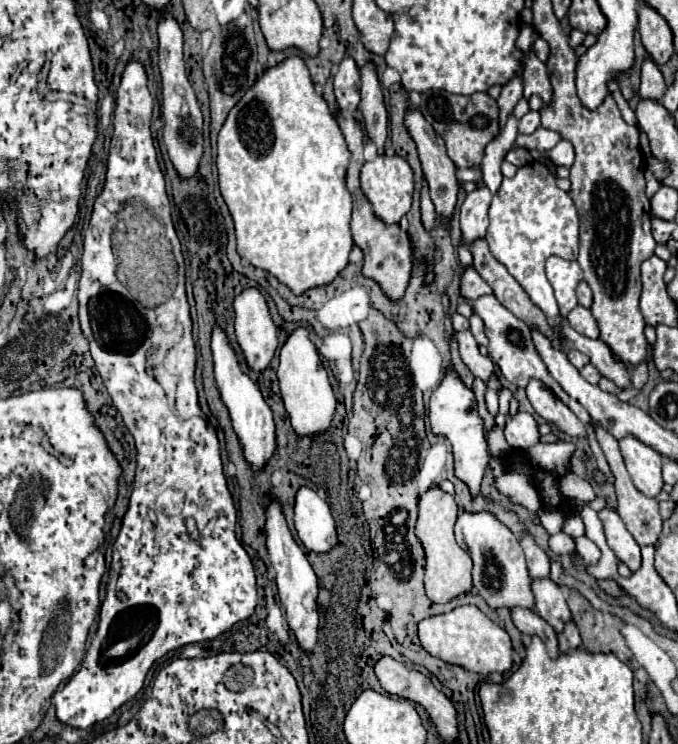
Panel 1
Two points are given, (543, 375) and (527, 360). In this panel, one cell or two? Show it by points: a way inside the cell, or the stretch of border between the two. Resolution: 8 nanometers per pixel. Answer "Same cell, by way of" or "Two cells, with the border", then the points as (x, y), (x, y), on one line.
Same cell, by way of (537, 365)

